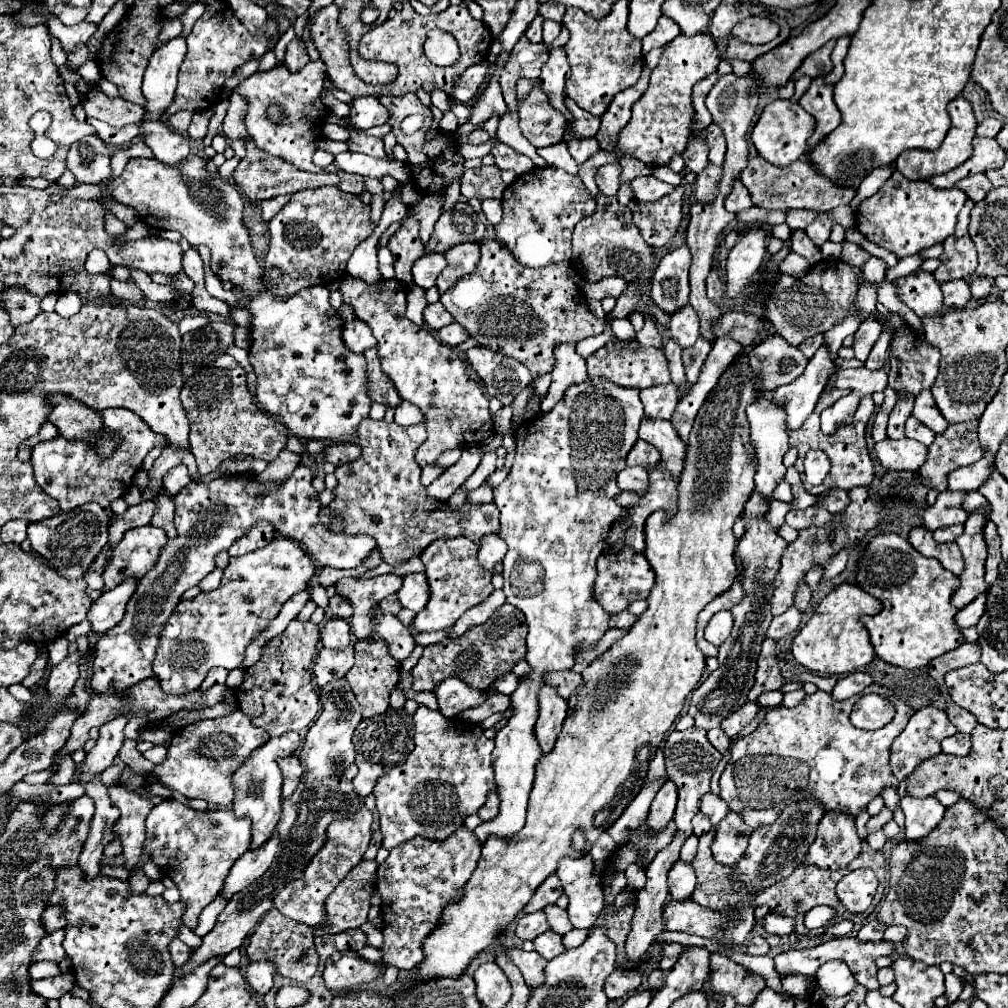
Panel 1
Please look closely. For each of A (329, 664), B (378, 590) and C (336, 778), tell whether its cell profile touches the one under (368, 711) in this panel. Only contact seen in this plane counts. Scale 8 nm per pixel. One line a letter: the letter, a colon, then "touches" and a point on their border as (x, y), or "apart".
A: touches (354, 658)
B: touches (365, 641)
C: touches (355, 697)

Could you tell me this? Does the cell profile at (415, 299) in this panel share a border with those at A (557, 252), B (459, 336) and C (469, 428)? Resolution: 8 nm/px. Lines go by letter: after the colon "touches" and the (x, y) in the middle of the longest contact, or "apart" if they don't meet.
A: apart
B: apart
C: touches (406, 311)

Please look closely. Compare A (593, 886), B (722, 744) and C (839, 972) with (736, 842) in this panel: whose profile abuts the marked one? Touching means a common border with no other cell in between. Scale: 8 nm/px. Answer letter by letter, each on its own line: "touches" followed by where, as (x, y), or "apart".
A: apart
B: apart
C: apart

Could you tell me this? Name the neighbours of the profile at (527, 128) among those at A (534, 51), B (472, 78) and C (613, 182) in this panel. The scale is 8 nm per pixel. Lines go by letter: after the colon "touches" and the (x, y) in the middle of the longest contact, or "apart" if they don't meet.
A: touches (516, 89)
B: apart
C: apart

